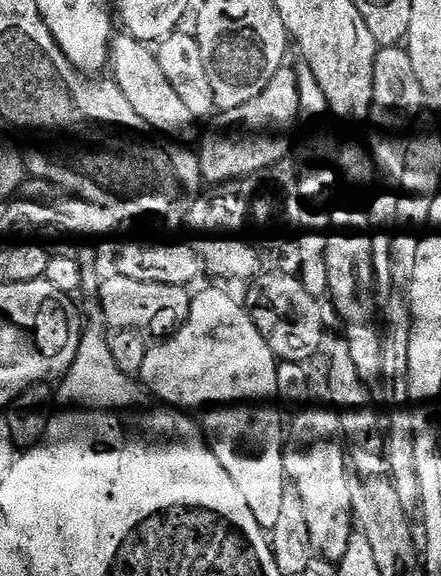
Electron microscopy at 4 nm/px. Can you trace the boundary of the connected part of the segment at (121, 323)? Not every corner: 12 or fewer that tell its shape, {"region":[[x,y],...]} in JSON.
{"region":[[114,274],[96,293],[114,330],[178,331],[191,293]]}

